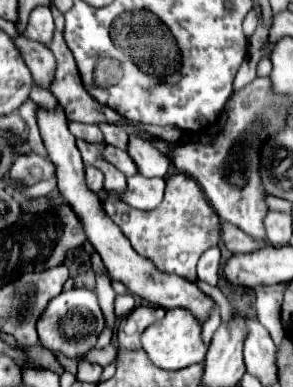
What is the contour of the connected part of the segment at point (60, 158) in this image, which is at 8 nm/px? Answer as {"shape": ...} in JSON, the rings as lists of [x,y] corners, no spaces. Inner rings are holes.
{"shape":[[[57,108],[55,112],[39,110],[37,120],[39,120],[41,138],[45,142],[49,158],[57,168],[57,188],[59,188],[61,196],[67,200],[67,204],[75,210],[77,218],[81,220],[81,224],[85,228],[87,240],[91,242],[91,246],[103,258],[103,264],[105,264],[107,272],[111,274],[111,278],[121,280],[131,294],[147,300],[149,304],[161,306],[165,310],[185,308],[197,318],[197,322],[203,324],[211,316],[211,310],[215,306],[213,298],[207,296],[195,282],[183,280],[175,274],[163,274],[147,258],[137,256],[137,252],[131,248],[129,240],[123,236],[119,226],[115,226],[115,222],[103,212],[103,204],[101,204],[99,196],[87,188],[87,184],[85,184],[85,164],[83,164],[83,160],[79,156],[79,150],[75,146],[75,138],[71,136],[71,132],[67,128],[67,118],[65,118],[63,108]]]}

